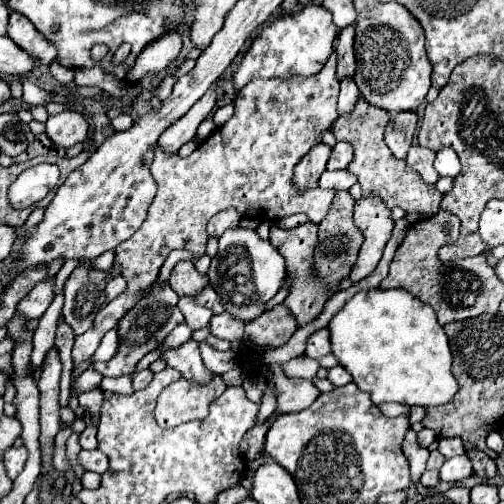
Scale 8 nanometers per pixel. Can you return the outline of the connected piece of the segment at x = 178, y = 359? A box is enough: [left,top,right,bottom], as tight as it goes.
[161,338,213,382]

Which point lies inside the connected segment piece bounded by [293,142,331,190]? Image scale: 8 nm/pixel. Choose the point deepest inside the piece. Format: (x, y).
(307, 172)

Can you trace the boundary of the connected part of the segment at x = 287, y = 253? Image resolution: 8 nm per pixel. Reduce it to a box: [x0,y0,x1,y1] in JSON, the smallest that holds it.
[269,222,331,328]

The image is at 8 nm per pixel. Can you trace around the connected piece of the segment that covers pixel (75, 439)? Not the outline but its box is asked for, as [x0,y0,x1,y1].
[67,434,81,462]

